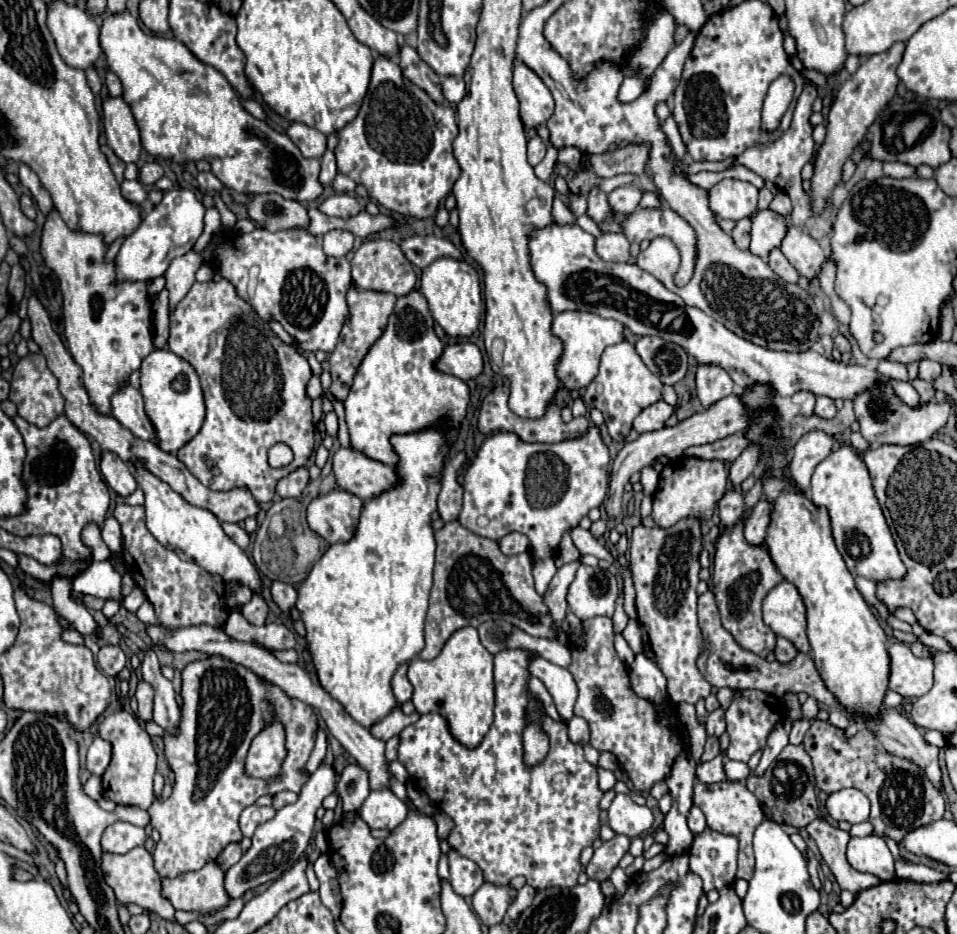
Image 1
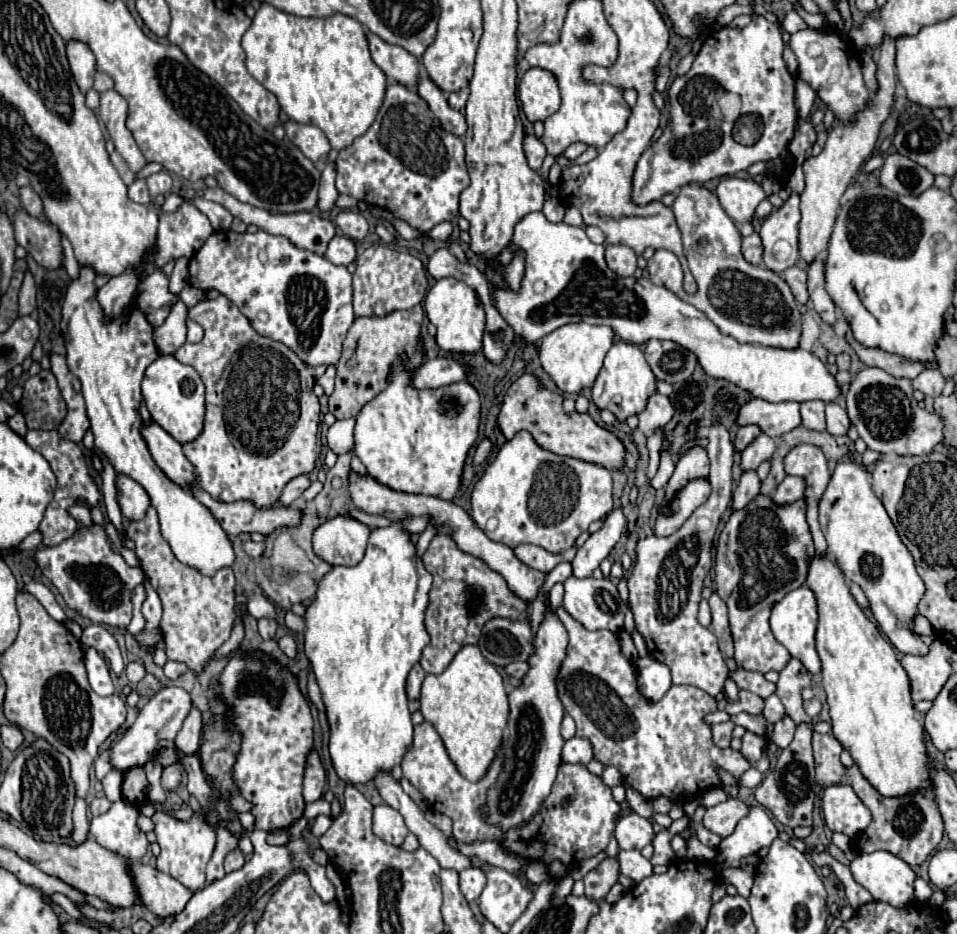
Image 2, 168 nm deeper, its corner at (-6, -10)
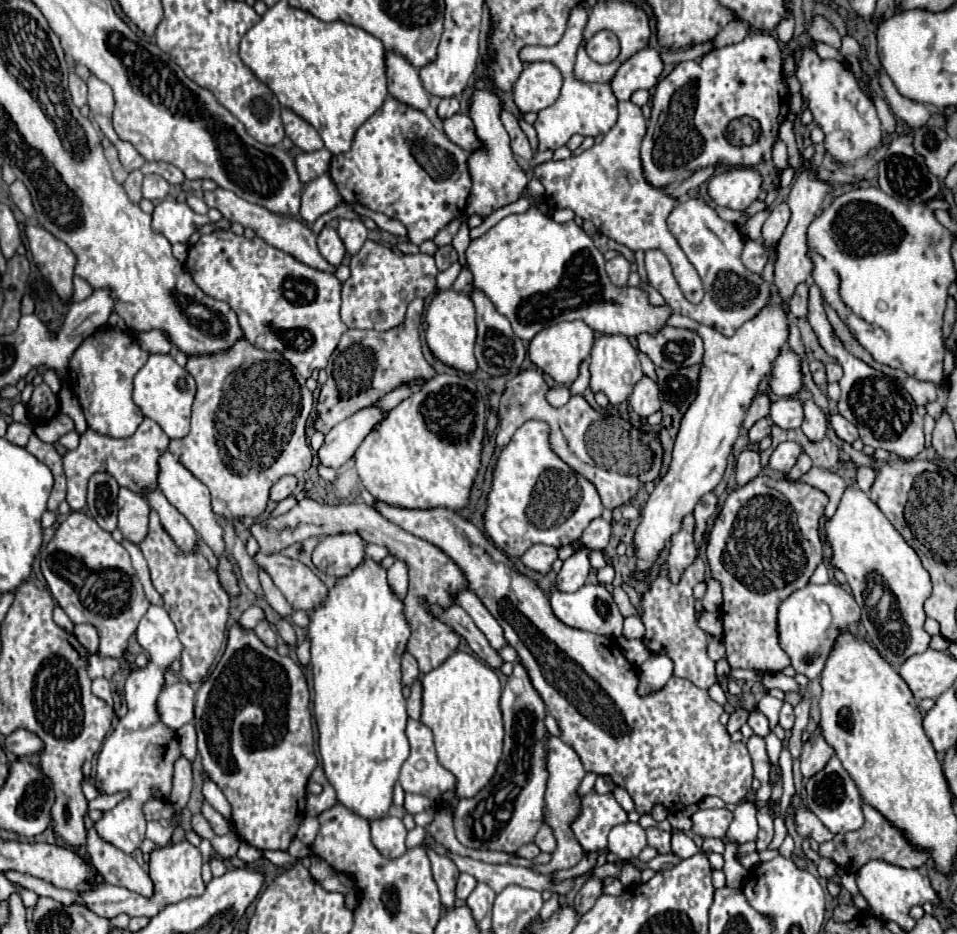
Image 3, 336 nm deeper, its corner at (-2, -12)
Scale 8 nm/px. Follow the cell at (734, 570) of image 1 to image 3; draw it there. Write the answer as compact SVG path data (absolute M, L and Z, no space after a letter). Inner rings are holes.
M758 475L744 487L732 491L714 521L714 527L708 537L706 557L712 571L712 577L722 585L724 603L720 609L724 623L724 647L728 655L728 663L732 669L756 669L762 673L782 671L790 665L788 655L778 645L776 633L776 613L780 605L780 589L782 599L792 595L792 591L802 589L816 565L822 561L822 543L818 537L818 521L824 513L828 497L806 483L788 483L774 481L768 475Z

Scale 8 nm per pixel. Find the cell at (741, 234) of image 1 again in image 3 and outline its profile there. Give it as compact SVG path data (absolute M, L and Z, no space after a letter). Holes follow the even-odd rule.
M746 241L744 251L742 251L742 261L752 273L762 273L768 261L768 251L762 245L762 241Z

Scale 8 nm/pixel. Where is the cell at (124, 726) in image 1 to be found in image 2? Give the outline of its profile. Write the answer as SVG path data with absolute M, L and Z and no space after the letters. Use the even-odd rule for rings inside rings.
M132 767L124 773L124 781L122 781L122 797L134 805L144 803L148 797L142 793L146 787L146 775L142 767Z

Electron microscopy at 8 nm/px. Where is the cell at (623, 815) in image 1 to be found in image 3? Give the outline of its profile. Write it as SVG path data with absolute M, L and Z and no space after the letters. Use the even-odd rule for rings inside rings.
M622 823L612 827L608 835L608 851L622 857L638 857L638 853L646 847L646 831L638 823Z

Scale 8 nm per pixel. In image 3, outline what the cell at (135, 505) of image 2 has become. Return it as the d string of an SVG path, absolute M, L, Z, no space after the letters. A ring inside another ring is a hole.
M120 489L118 493L118 529L124 539L140 543L148 533L148 501L132 489Z

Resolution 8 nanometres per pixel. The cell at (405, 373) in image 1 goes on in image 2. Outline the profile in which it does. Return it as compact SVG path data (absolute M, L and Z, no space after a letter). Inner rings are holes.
M404 357L400 359L398 365L394 365L390 375L390 385L386 387L386 391L382 391L358 413L356 431L354 431L354 439L356 439L354 455L366 465L370 477L374 477L378 483L394 491L422 493L450 501L458 493L464 461L478 437L480 395L468 381L452 383L438 389L418 391L410 387L410 373L404 373L402 365L404 365Z

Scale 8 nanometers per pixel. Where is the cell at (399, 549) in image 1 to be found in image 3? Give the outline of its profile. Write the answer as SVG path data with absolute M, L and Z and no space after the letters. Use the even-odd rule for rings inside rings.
M366 557L350 575L336 579L320 607L314 609L306 629L312 647L314 675L314 717L320 731L320 757L328 783L336 789L336 797L350 811L364 819L378 819L388 813L392 789L400 775L400 767L410 755L406 739L406 699L402 697L402 653L410 639L410 623L404 615L404 599L400 599L388 583L388 569Z

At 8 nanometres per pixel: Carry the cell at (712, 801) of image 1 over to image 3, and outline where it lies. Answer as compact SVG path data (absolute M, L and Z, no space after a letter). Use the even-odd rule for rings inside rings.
M700 809L692 815L692 833L700 837L724 837L734 813L730 809Z

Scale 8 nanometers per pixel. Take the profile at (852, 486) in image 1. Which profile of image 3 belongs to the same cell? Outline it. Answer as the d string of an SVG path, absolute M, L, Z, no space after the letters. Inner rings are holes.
M848 485L836 513L824 523L824 531L832 547L832 565L848 577L848 585L854 593L854 599L862 609L862 623L878 653L892 667L900 667L910 655L926 651L930 635L922 627L926 619L922 603L932 593L930 575L920 565L916 551L892 527L892 523L878 509L878 505L872 503L870 497L864 491L860 491L856 485ZM870 571L882 577L890 595L894 597L896 609L888 609L886 617L872 617L866 607L864 589L866 589L866 575Z

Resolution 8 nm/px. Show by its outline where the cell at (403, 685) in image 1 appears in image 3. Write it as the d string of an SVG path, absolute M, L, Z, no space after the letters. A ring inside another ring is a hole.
M410 653L402 655L402 683L406 687L412 687L412 683L420 677L420 669L418 663L414 661L414 657Z

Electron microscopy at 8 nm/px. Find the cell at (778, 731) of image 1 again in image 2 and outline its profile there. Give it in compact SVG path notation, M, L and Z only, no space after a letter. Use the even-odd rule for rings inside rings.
M784 715L776 725L774 725L774 741L776 741L776 745L780 749L786 748L788 743L791 743L794 734L796 731L796 723L788 717L788 715Z

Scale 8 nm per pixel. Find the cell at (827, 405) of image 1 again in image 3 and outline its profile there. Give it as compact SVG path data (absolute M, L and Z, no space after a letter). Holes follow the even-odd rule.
M832 413L832 415L830 415L830 425L832 425L834 433L836 433L842 441L846 441L846 443L854 443L854 441L858 439L858 431L856 431L856 427L854 427L850 421L846 421L840 413Z

